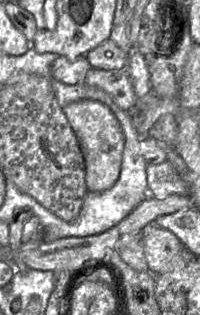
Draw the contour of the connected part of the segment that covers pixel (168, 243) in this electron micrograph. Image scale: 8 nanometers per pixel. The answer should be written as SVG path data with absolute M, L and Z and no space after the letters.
M156 224L143 230L143 248L149 271L161 274L168 271L168 263L184 247L169 230Z

